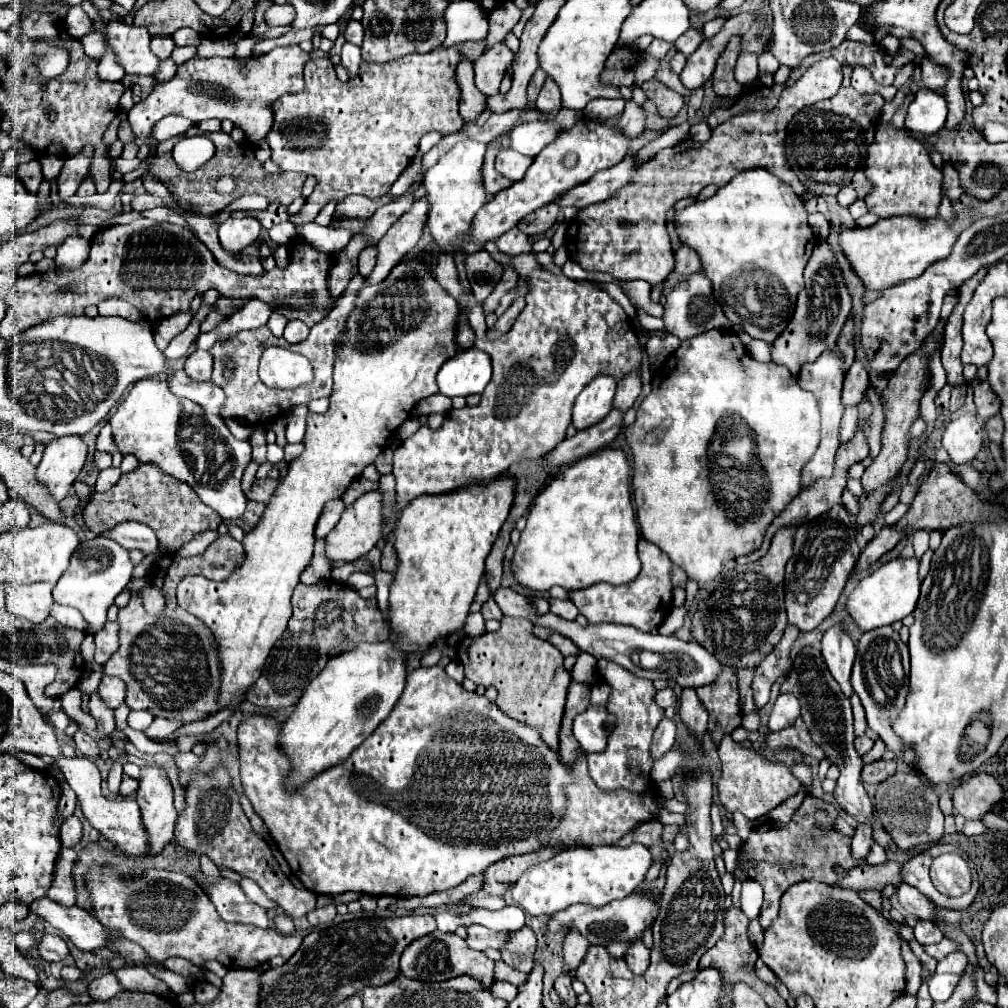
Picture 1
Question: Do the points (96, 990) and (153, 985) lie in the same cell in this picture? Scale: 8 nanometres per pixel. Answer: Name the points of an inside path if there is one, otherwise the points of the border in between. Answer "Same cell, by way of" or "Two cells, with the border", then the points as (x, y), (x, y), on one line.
Two cells, with the border (111, 972), (119, 980), (119, 983), (121, 983), (121, 986), (124, 990)

